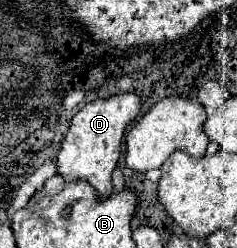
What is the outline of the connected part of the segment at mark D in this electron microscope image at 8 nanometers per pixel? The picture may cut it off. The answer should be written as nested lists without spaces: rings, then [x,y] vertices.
[[[135,93],[113,95],[109,99],[95,99],[93,103],[83,105],[83,109],[75,113],[69,133],[63,139],[61,151],[57,155],[57,171],[69,181],[83,177],[97,189],[99,197],[107,197],[113,191],[111,173],[121,155],[121,139],[125,135],[127,125],[139,115],[139,111],[141,99]]]

